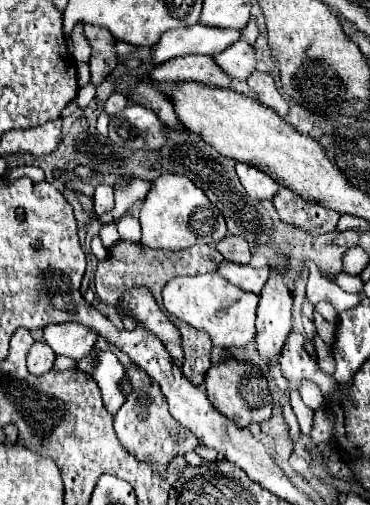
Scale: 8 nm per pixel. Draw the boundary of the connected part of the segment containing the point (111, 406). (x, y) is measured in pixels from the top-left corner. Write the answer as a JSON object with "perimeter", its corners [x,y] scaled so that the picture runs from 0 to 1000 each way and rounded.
{"perimeter":[[[259,693],[259,701],[265,701],[265,721],[259,721],[259,733],[249,737],[249,745],[276,772],[276,792],[281,792],[286,812],[303,824],[314,824],[324,804],[341,796],[341,780],[330,780],[330,772],[324,772],[324,756],[335,752],[341,737],[335,737],[335,725],[324,721],[324,713],[303,697]]]}

